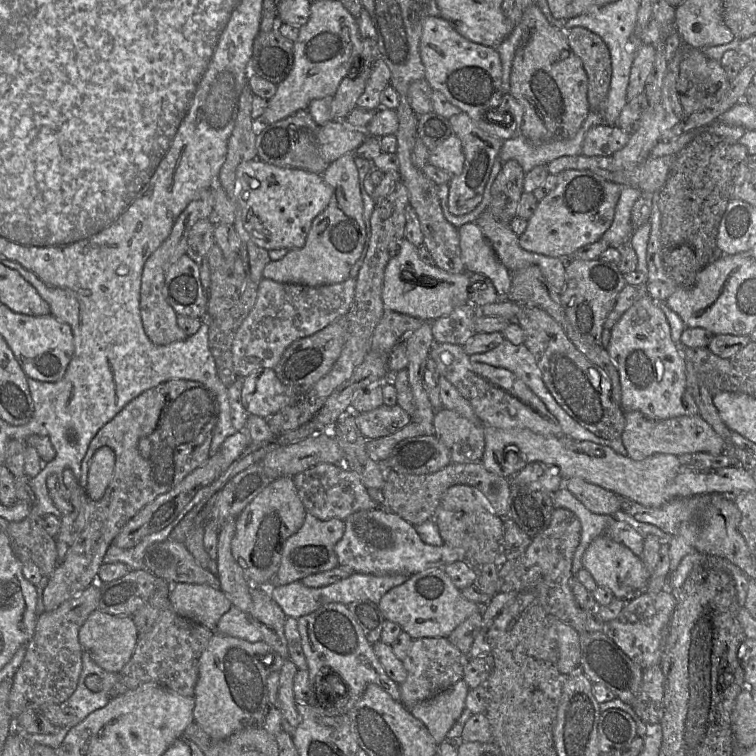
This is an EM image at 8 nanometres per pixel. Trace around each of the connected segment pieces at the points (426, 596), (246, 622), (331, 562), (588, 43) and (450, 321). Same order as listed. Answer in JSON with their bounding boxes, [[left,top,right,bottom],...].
[[379,568,482,640],[216,605,264,643],[265,514,345,589],[567,27,612,113],[431,303,477,346]]

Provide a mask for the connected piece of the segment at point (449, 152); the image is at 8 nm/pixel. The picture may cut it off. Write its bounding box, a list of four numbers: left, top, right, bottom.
[428,133,465,176]

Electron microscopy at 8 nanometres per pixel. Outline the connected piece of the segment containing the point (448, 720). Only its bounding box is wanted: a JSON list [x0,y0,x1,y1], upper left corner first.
[409,680,469,745]

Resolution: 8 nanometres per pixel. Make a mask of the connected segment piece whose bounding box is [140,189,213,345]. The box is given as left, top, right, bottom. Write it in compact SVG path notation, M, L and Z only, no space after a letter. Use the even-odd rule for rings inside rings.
M213 189L206 190L188 204L177 218L168 238L144 264L140 289L140 314L144 331L155 345L168 345L187 338L185 332L177 324L177 313L165 299L165 275L173 263L186 255L189 232L194 224L204 219L213 219Z

